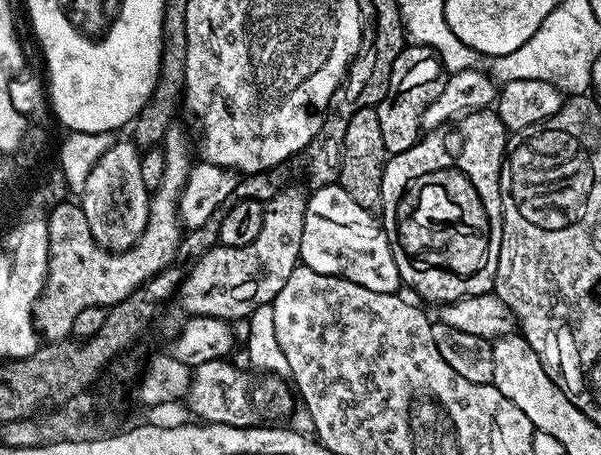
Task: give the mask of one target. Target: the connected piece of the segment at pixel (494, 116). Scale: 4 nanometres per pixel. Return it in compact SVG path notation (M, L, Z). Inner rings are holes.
M475 110L456 118L442 129L428 130L419 142L405 149L405 153L390 156L383 166L381 222L393 249L393 261L397 261L400 280L406 286L408 283L421 298L428 299L434 305L455 303L474 295L486 295L495 286L503 232L499 171L503 168L508 146L509 132L498 110ZM427 165L457 165L475 179L479 187L479 201L485 203L491 213L491 217L479 219L483 221L483 227L477 229L475 219L463 217L467 211L461 211L461 217L445 213L449 205L407 203L411 211L393 209L401 189L405 187L405 181L417 171L427 171Z

